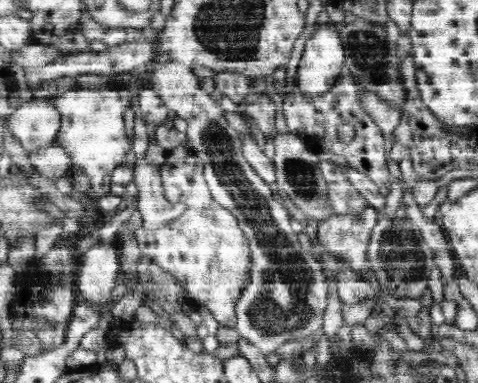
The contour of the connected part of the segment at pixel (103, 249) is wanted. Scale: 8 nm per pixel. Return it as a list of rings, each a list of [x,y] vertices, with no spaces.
[[[94,245],[84,253],[78,271],[76,292],[94,308],[106,306],[112,299],[116,275],[119,271],[119,255],[116,245]]]

